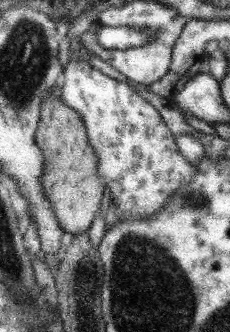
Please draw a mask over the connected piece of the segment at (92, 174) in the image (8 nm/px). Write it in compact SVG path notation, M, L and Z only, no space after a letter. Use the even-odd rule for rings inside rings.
M59 88L39 105L39 120L33 138L44 156L39 182L42 197L49 203L59 228L72 235L88 233L94 216L99 211L103 183L97 177L98 160L88 145L83 121L80 116L59 100Z

